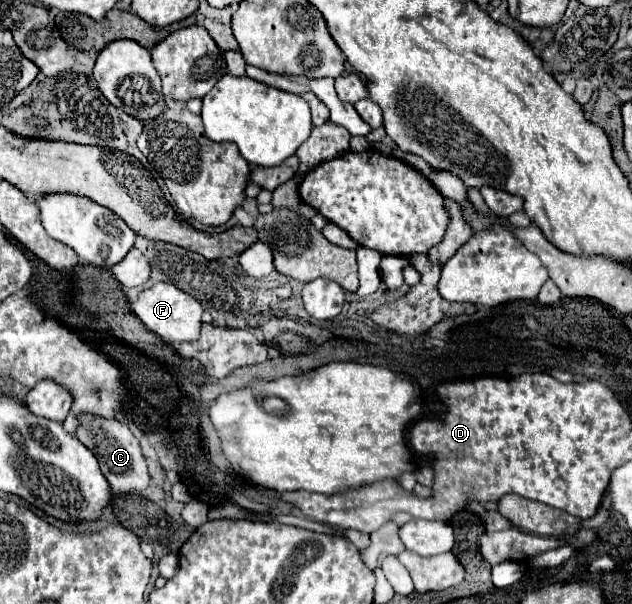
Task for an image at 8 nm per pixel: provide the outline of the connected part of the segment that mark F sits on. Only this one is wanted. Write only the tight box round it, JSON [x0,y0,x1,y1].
[132,283,202,345]

